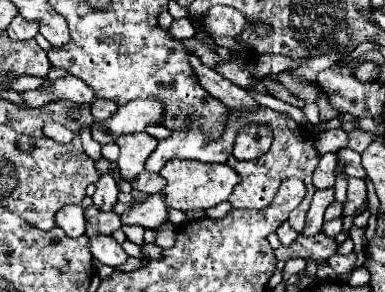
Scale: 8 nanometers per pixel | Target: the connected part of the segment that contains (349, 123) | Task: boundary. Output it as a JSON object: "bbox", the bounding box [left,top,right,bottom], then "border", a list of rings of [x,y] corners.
{"bbox":[338,113,362,131],"border":[[[338,113],[338,119],[340,119],[344,131],[362,131],[362,129],[358,127],[358,117],[354,117],[354,115],[350,115],[350,113]]]}

